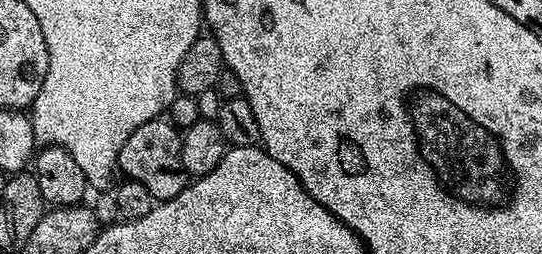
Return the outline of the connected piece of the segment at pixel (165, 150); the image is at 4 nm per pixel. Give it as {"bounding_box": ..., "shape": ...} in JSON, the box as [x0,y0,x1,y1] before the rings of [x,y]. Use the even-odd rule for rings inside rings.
{"bounding_box":[119,117,190,201],"shape":[[[164,117],[146,121],[146,125],[138,125],[138,129],[126,137],[126,145],[122,145],[119,174],[138,181],[138,185],[146,185],[157,201],[174,198],[190,182],[190,176],[182,165],[180,136],[176,124]]]}

